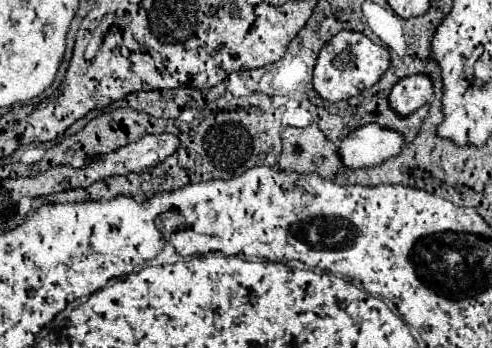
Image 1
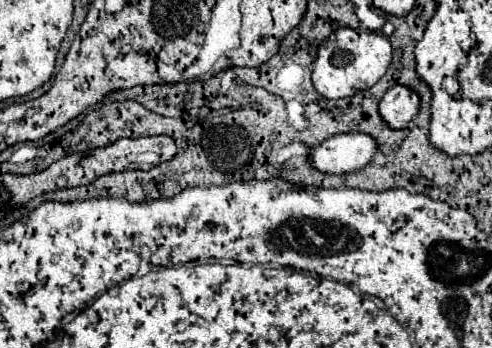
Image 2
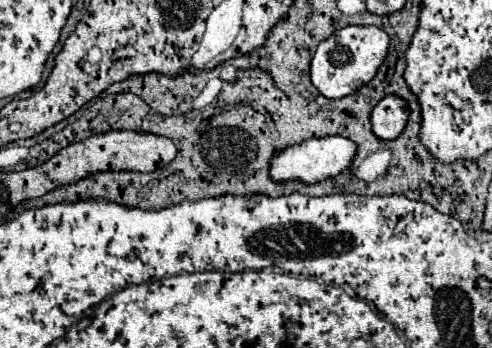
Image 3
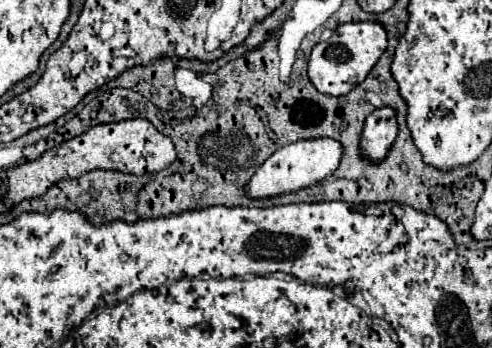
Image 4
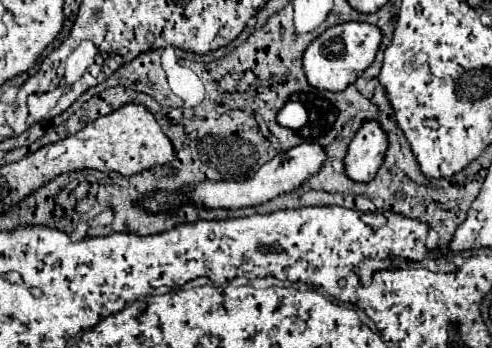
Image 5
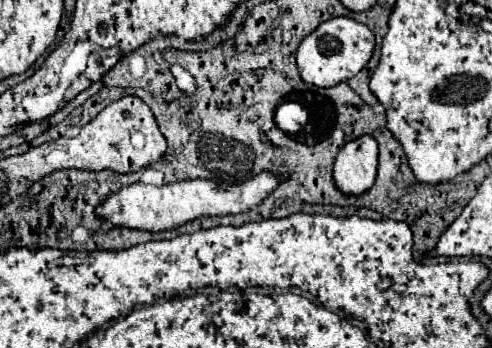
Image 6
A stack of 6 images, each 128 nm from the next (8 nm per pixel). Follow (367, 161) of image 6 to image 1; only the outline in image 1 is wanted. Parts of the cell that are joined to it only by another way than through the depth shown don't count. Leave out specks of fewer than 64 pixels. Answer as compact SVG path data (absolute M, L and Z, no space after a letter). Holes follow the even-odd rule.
M416 74L416 76L402 78L392 88L388 102L398 116L406 118L412 112L416 112L420 106L424 106L430 98L432 98L432 82L428 80L428 76Z

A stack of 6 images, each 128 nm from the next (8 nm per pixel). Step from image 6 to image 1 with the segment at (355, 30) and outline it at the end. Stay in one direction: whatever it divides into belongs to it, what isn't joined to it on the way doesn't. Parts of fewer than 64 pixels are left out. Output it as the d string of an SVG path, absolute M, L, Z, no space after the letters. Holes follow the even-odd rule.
M342 30L328 44L324 44L324 48L318 54L314 66L314 90L330 102L346 100L372 88L380 80L380 76L388 70L388 66L390 66L390 52L386 46L372 42L368 36L360 32Z

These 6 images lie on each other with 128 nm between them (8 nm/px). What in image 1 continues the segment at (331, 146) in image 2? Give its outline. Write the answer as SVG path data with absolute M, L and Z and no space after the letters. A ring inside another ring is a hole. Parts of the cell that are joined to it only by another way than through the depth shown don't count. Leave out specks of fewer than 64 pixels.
M366 124L366 126L350 132L346 138L340 140L338 156L346 168L368 168L368 166L382 164L386 158L396 156L400 152L402 144L404 144L402 134L388 130L388 128L380 128L378 124Z

